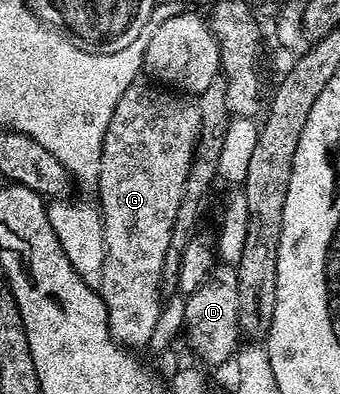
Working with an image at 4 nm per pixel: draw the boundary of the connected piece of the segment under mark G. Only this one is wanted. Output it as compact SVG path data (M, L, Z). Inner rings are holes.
M143 82L129 86L126 94L118 98L118 106L110 118L110 126L106 126L102 146L98 204L104 218L106 258L98 291L108 307L108 323L112 326L112 335L125 346L147 345L158 323L162 307L160 283L166 280L166 252L170 250L170 238L178 218L178 208L184 198L184 187L196 153L196 144L200 141L200 127L203 125L199 103L191 95L164 86L157 87Z

